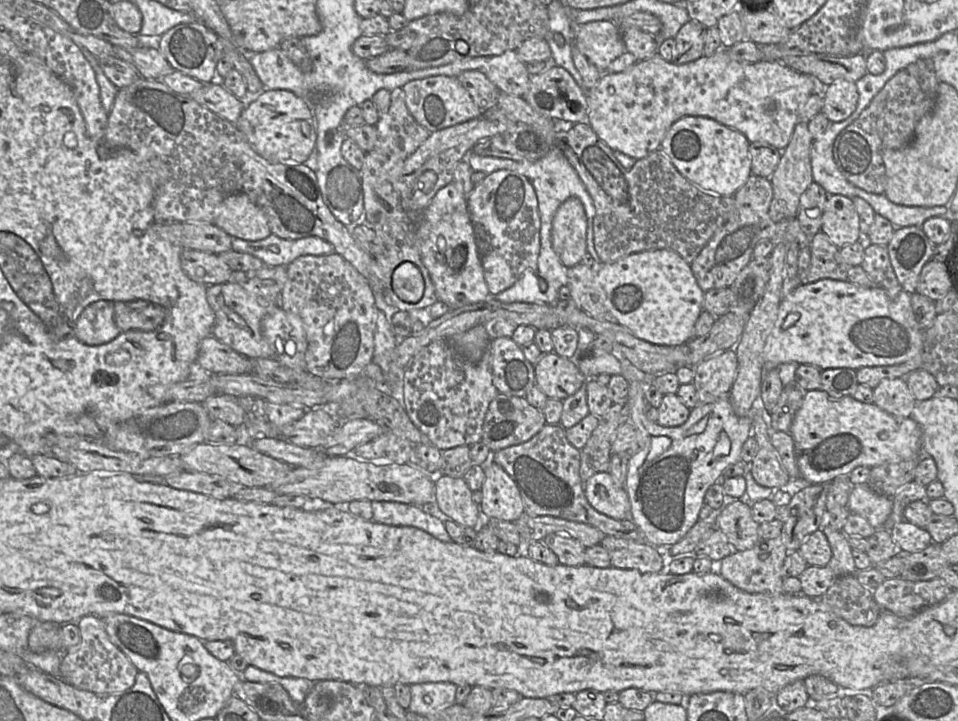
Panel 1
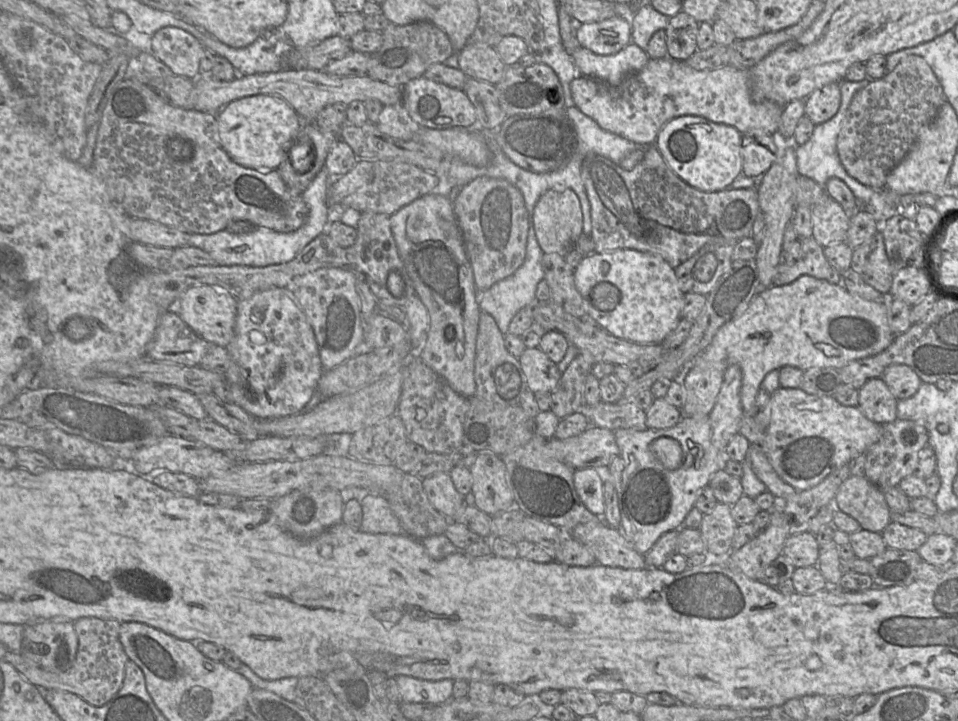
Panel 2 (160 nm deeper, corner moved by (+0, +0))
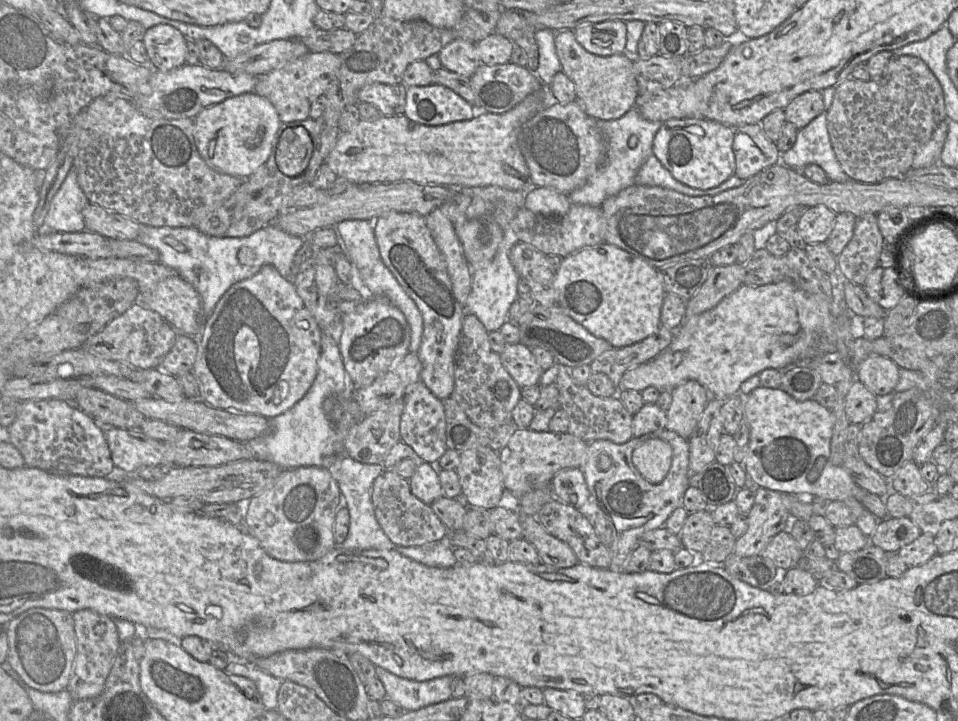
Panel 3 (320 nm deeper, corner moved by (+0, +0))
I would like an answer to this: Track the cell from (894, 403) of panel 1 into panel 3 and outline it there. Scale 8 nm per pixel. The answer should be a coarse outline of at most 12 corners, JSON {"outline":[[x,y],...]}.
{"outline":[[855,380],[845,397],[850,423],[877,412],[877,396]]}

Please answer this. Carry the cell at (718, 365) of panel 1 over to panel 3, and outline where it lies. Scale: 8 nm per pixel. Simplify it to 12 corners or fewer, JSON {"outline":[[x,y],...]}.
{"outline":[[696,380],[671,389],[666,429],[689,439],[711,395]]}

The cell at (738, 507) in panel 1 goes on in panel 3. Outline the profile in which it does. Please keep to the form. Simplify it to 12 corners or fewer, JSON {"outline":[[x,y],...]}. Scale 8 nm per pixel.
{"outline":[[709,510],[689,513],[682,546],[701,555],[715,525]]}

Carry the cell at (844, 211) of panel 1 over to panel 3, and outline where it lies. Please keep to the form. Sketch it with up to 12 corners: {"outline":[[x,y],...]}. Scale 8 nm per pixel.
{"outline":[[825,205],[807,208],[797,223],[809,244],[825,243],[837,214]]}

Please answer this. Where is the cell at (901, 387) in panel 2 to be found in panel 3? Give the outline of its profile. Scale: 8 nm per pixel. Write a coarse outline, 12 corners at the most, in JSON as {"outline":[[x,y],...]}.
{"outline":[[878,354],[865,358],[855,379],[876,396],[892,393],[900,368]]}

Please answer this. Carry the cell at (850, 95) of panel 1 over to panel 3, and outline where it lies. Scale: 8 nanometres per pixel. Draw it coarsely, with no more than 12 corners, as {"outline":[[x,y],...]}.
{"outline":[[817,90],[796,96],[784,109],[799,130],[823,111]]}

